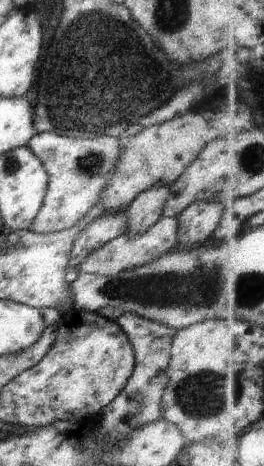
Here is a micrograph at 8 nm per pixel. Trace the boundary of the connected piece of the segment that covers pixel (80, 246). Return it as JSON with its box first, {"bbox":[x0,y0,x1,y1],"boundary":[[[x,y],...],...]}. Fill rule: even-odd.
{"bbox":[65,210,127,283],"boundary":[[[125,210],[106,212],[88,223],[76,237],[69,254],[69,263],[65,268],[65,282],[71,283],[78,278],[85,258],[108,241],[124,235],[127,231]]]}

